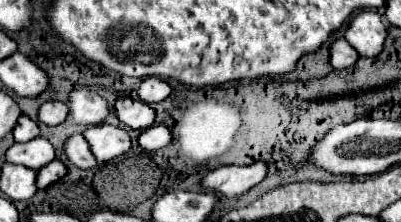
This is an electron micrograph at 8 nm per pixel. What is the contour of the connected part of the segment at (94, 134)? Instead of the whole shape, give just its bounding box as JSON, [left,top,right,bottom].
[83,124,131,164]

